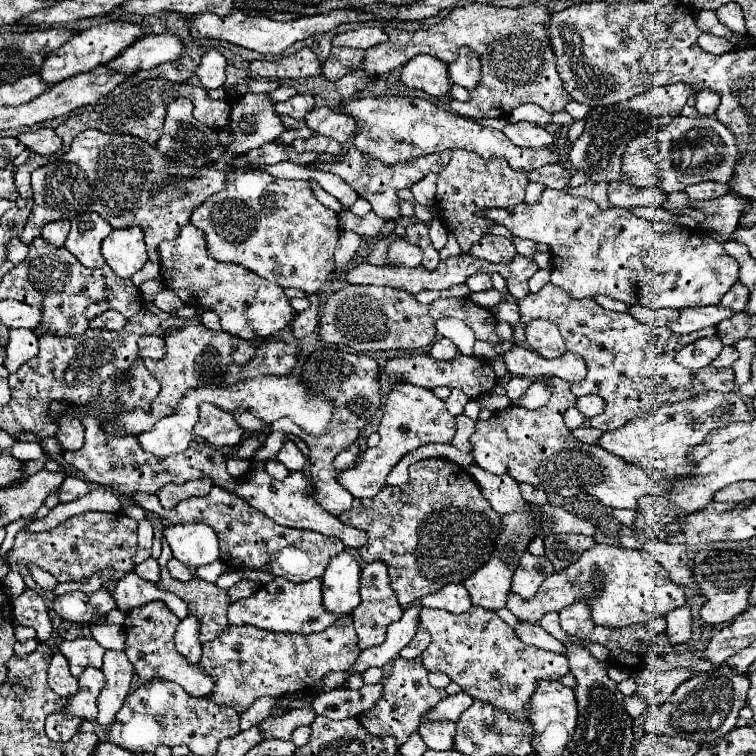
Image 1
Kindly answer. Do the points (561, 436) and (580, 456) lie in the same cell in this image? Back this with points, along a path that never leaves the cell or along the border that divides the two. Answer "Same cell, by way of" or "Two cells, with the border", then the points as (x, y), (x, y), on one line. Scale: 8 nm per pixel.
Same cell, by way of (570, 445)

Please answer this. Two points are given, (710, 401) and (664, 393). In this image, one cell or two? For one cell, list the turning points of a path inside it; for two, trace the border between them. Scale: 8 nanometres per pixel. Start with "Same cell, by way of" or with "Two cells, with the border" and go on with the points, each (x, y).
Two cells, with the border (621, 427), (635, 418), (657, 411), (661, 406), (685, 402), (685, 400), (694, 398), (697, 394), (712, 391), (732, 392), (736, 389)

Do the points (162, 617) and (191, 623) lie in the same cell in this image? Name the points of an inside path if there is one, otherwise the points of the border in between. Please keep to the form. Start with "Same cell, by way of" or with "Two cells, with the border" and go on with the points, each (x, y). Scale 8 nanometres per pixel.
Two cells, with the border (181, 620), (174, 635), (174, 645), (178, 653), (181, 653), (182, 657), (185, 657), (186, 661), (190, 662), (190, 665), (198, 665)

